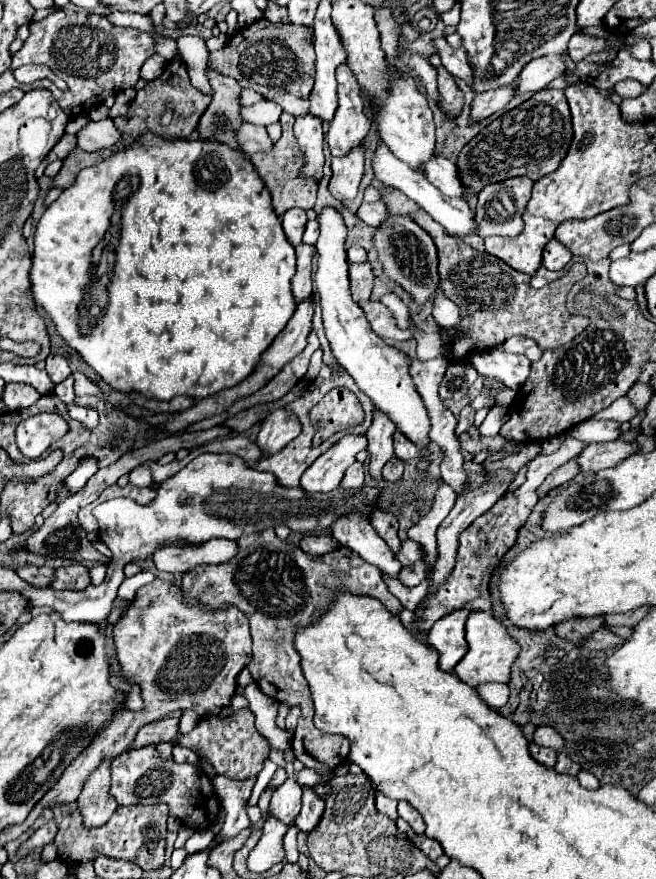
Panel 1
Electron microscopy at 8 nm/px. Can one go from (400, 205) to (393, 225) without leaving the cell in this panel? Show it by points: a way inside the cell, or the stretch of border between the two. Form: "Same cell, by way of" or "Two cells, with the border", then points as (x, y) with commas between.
Two cells, with the border (387, 213), (401, 217), (409, 216), (415, 222), (415, 225), (423, 228), (432, 237), (438, 253), (440, 290)

